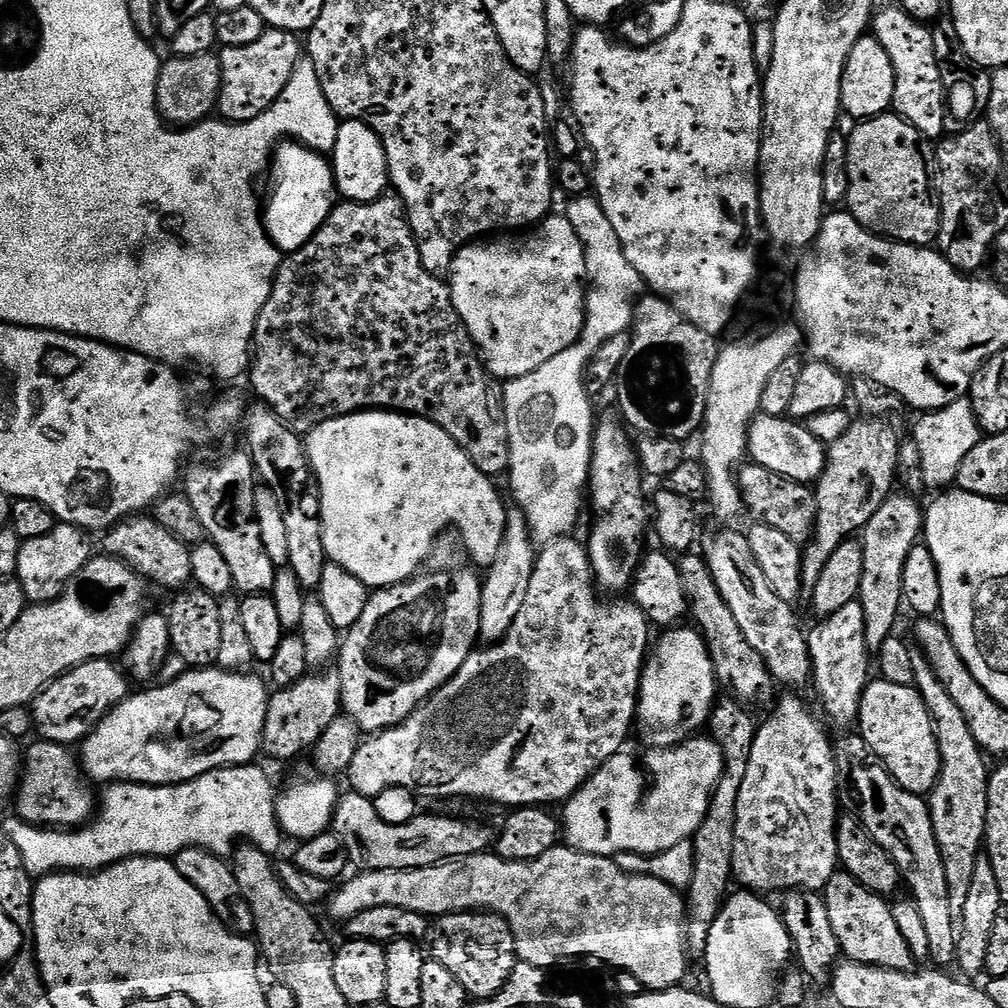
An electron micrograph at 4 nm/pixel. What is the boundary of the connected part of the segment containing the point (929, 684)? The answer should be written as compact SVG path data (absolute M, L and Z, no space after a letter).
M919 650L913 651L912 661L912 684L924 699L940 751L940 776L926 800L928 813L932 815L934 834L949 875L956 875L959 868L964 867L963 875L969 877L973 874L976 861L981 859L984 848L990 764L987 764L989 761L978 742L974 742L974 734L970 734L970 726L966 726L966 717L962 715L962 710L958 710L954 698L950 698L946 686L938 682L924 653Z

